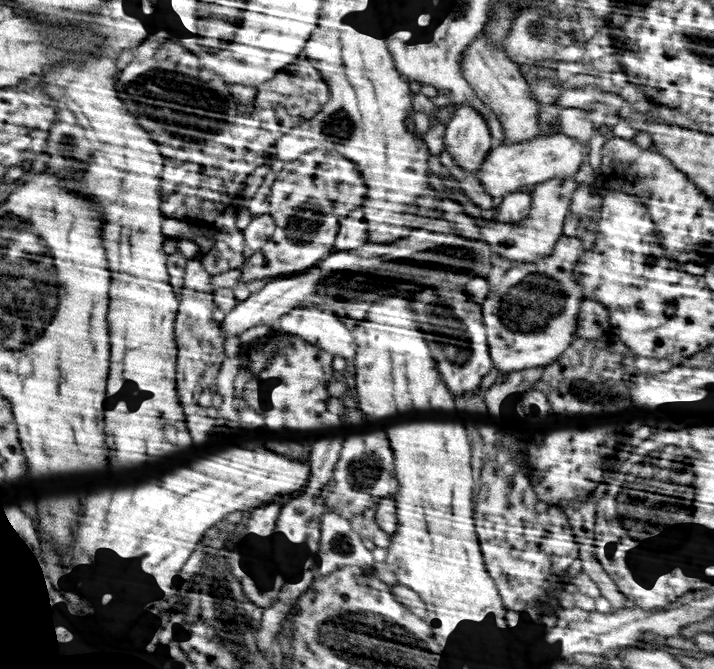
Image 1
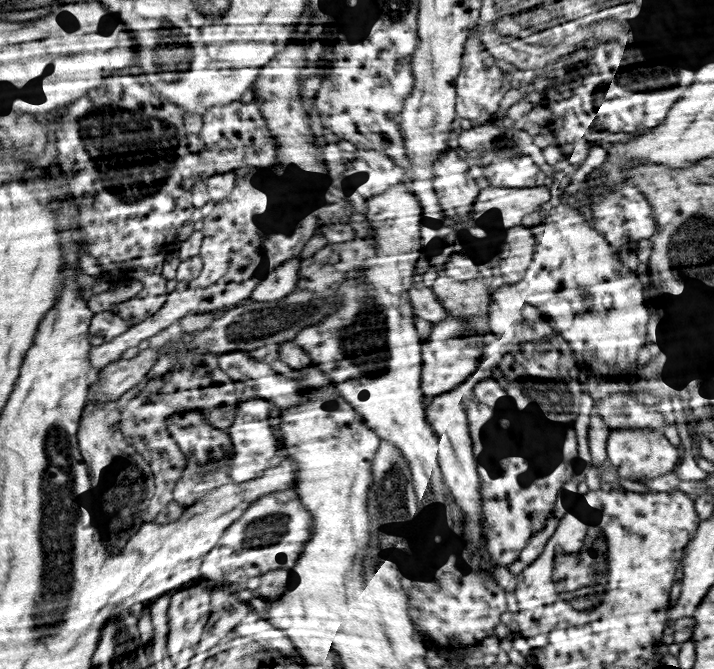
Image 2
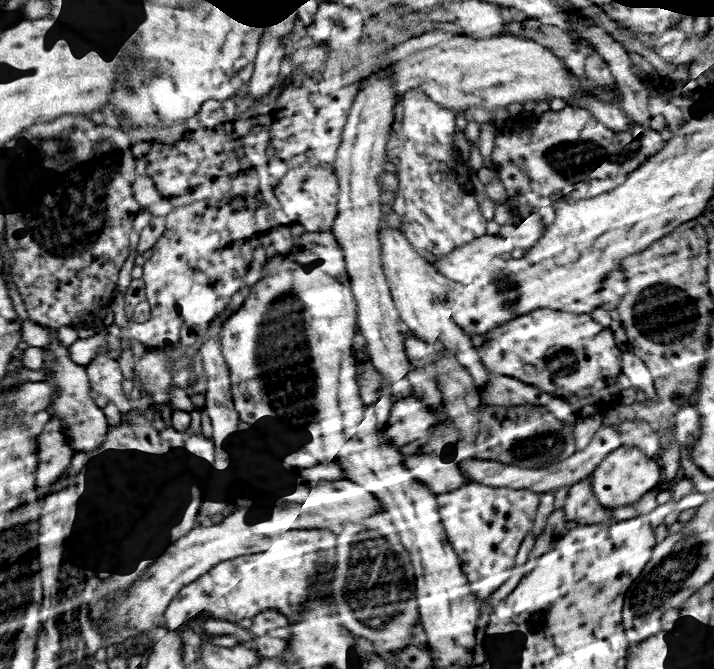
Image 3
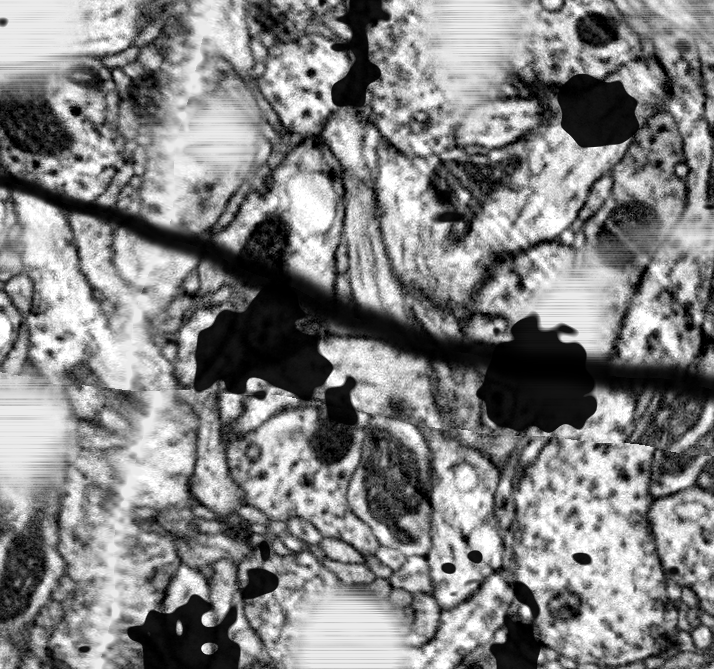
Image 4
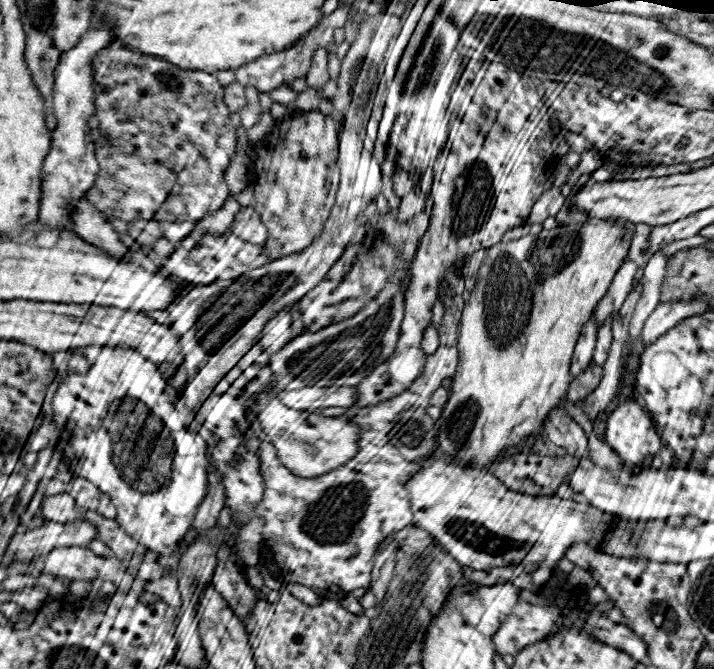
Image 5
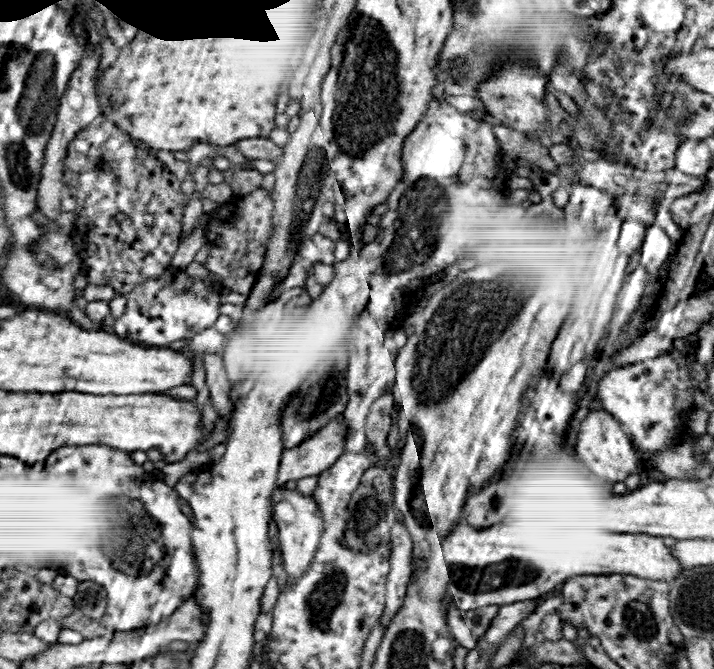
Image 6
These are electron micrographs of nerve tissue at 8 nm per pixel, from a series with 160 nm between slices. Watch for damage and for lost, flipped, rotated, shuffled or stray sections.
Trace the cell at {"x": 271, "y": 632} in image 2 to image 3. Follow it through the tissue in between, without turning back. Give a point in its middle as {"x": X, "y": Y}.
{"x": 223, "y": 660}

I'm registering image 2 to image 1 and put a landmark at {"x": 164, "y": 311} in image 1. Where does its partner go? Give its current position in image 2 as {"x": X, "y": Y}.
{"x": 81, "y": 344}

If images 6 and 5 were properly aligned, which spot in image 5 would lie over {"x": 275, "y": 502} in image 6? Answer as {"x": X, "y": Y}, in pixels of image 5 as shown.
{"x": 282, "y": 428}

